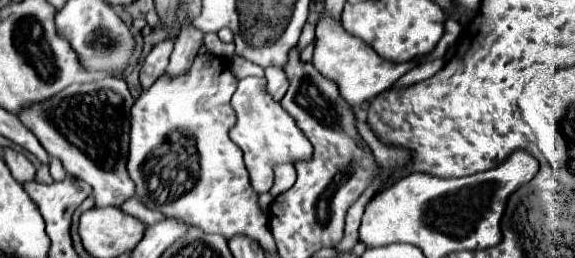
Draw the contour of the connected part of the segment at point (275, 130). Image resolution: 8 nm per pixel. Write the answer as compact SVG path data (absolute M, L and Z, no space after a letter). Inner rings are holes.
M243 78L231 98L231 108L237 116L235 126L229 132L229 138L243 150L245 154L245 166L251 178L251 186L257 194L269 192L273 186L273 170L279 164L295 164L295 162L307 162L311 160L313 146L305 138L305 134L299 130L295 120L289 112L283 110L279 102L273 100L273 96L265 88L265 78Z

